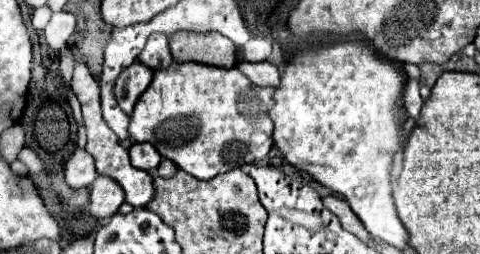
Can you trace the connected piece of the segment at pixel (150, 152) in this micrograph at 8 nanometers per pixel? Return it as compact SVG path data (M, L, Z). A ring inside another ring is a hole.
M133 143L133 147L129 149L129 157L131 157L131 165L143 171L157 169L161 161L161 155L157 153L157 149L149 143Z

